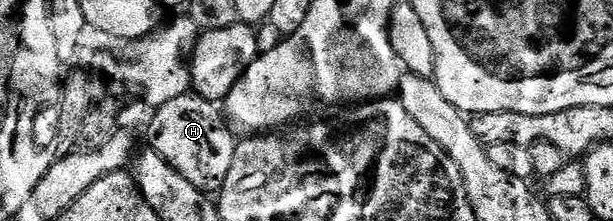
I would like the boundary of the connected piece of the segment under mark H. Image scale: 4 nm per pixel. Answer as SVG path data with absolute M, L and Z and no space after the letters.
M189 93L166 101L166 105L155 108L151 114L147 146L166 157L166 161L170 161L170 165L174 165L174 169L199 191L219 193L224 187L226 173L230 173L230 165L234 165L238 142L237 136L232 136L234 131L225 112L201 95Z

